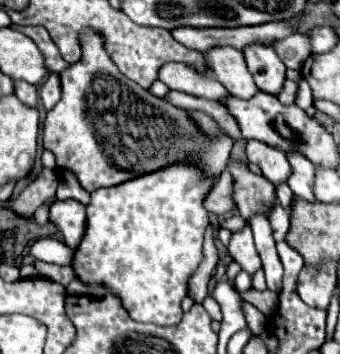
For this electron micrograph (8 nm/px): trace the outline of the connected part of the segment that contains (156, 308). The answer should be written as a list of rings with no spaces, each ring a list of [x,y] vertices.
[[[178,163],[116,187],[96,189],[86,205],[86,233],[72,261],[72,269],[88,287],[88,295],[98,299],[104,299],[106,293],[116,295],[134,321],[178,325],[182,319],[180,301],[188,295],[188,279],[202,261],[202,241],[208,227],[208,213],[202,203],[214,181],[218,179],[206,179],[196,165]]]

